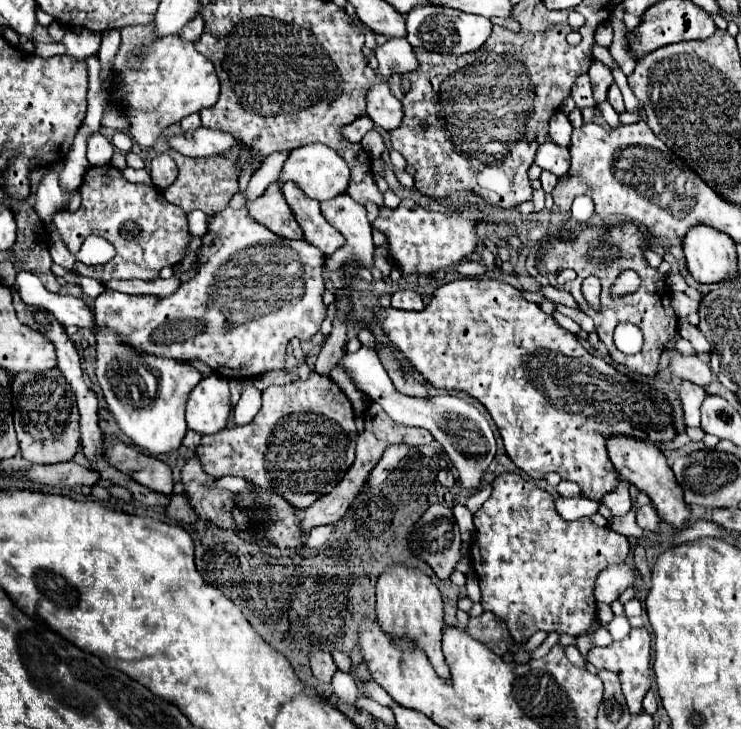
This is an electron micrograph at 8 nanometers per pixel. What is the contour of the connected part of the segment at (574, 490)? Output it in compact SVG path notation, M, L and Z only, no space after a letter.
M561 481L557 485L557 493L563 495L563 497L577 497L577 495L581 495L579 485L577 483L571 483L571 481Z

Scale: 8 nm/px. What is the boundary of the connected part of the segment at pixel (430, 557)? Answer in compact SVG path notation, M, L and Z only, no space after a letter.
M437 503L437 505L431 505L421 517L419 521L413 525L409 537L409 547L411 551L421 559L425 561L439 579L449 579L451 571L455 569L455 563L463 557L461 555L461 537L459 537L459 525L453 517L453 511L451 507L443 505L443 503Z

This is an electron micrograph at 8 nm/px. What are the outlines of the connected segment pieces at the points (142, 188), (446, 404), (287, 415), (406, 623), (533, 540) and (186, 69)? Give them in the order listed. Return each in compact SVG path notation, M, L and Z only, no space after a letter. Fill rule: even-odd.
M113 165L89 167L79 191L83 197L81 207L75 213L61 211L53 217L61 239L75 255L85 237L99 235L117 249L117 255L107 265L97 267L87 267L75 261L75 273L93 277L101 283L107 283L111 279L153 281L159 277L159 271L163 267L175 267L181 263L183 251L187 249L187 243L191 243L187 215L181 207L171 205L165 199L163 191L149 185L129 183Z
M361 347L357 353L347 353L341 359L341 365L351 375L355 385L371 401L379 403L395 423L423 427L433 435L433 439L443 447L445 455L449 457L451 467L457 471L457 481L461 483L463 489L479 489L487 467L491 465L495 457L495 437L487 419L471 403L453 395L435 395L427 399L415 399L415 397L407 397L399 393L393 387L387 371L383 369L377 357L377 351L369 347Z
M311 373L307 381L297 379L295 383L283 387L267 387L263 391L263 405L253 423L245 427L223 429L215 435L203 435L201 445L197 447L197 459L201 461L203 471L213 475L213 479L223 475L237 475L249 483L255 483L257 487L271 487L293 507L305 509L315 503L315 499L327 495L335 483L343 479L355 459L355 441L357 429L353 421L353 407L347 395L329 377Z
M389 567L377 581L377 621L395 641L407 637L411 643L421 647L427 653L435 673L443 677L443 681L451 683L449 667L441 651L441 633L445 627L441 593L427 575L419 573L417 569Z
M501 473L493 483L491 497L475 513L473 539L473 569L479 577L481 605L485 611L497 615L509 629L515 643L523 645L527 639L543 629L547 633L569 633L573 637L589 631L595 623L593 583L603 567L623 563L629 557L629 541L625 535L609 527L597 527L589 517L565 521L555 511L555 501L547 491L541 491L533 481L525 481L517 473Z
M152 24L120 29L121 44L113 61L115 79L111 83L115 107L127 115L129 133L143 149L153 147L165 127L215 105L219 97L219 79L215 69L205 55L195 51L191 41L185 41L179 35L157 39L151 30ZM137 51L141 51L139 58L130 57Z

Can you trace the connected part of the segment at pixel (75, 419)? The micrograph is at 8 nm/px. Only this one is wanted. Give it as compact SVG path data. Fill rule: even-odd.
M57 367L45 373L17 373L11 377L11 393L21 455L29 463L41 465L71 461L79 445L79 407L71 385L63 379L63 373Z

